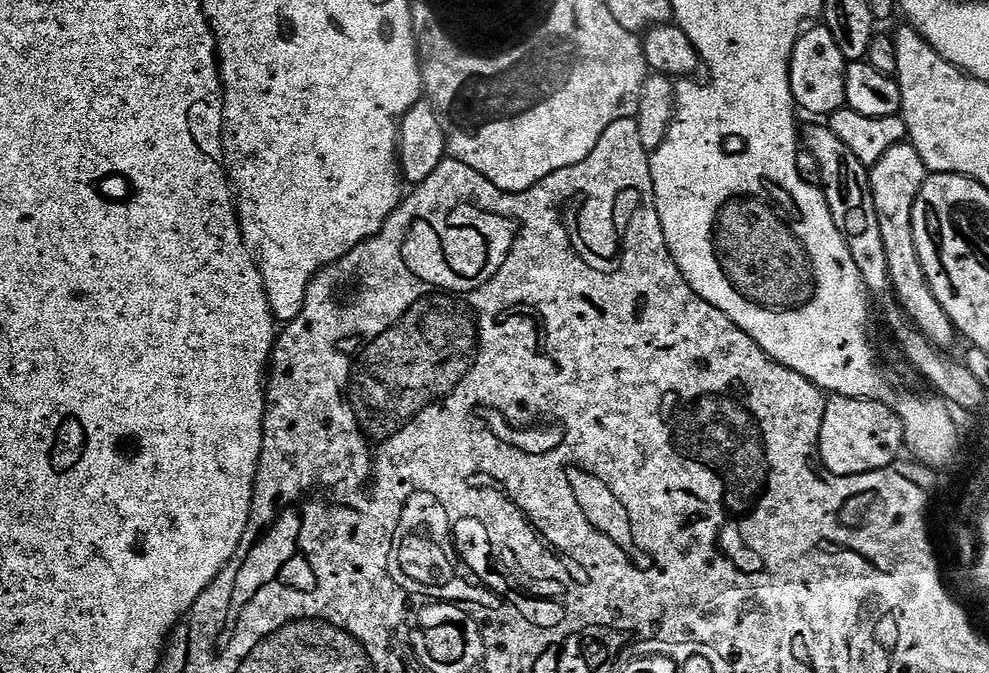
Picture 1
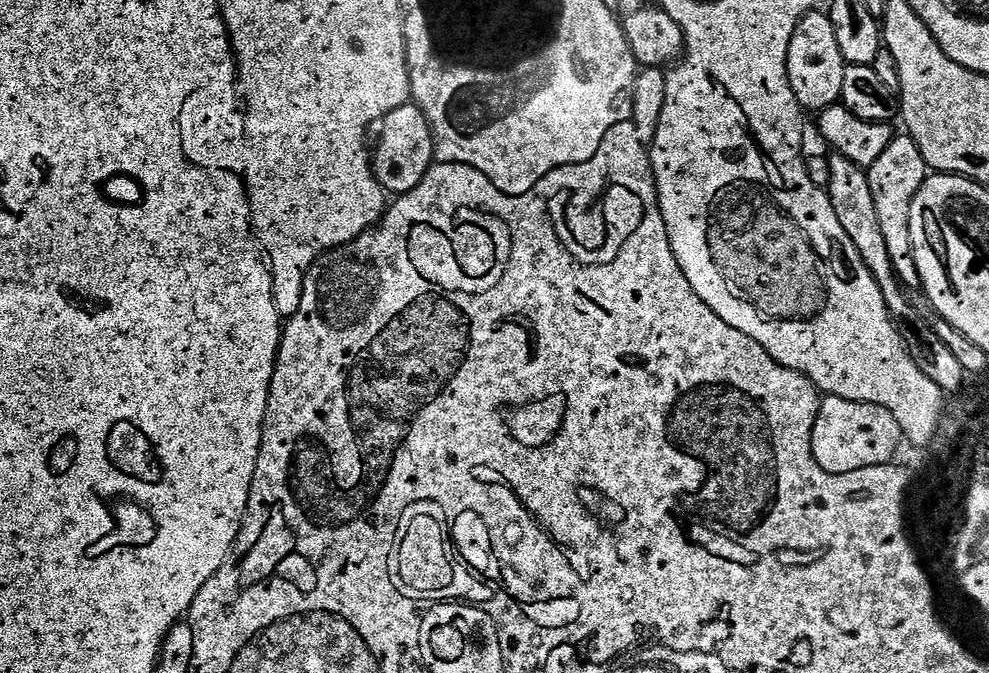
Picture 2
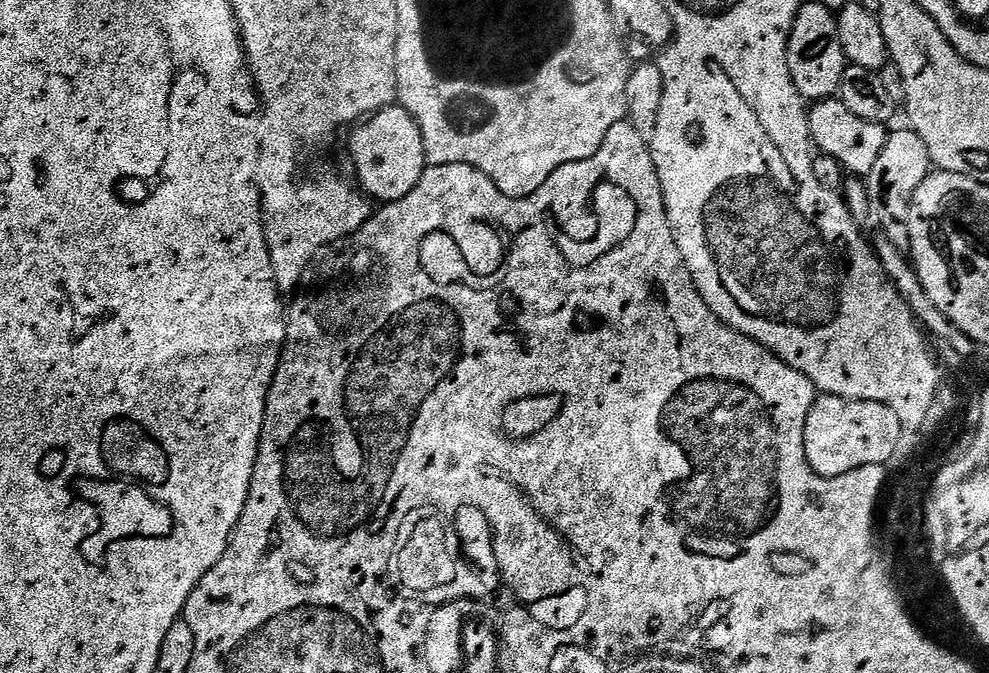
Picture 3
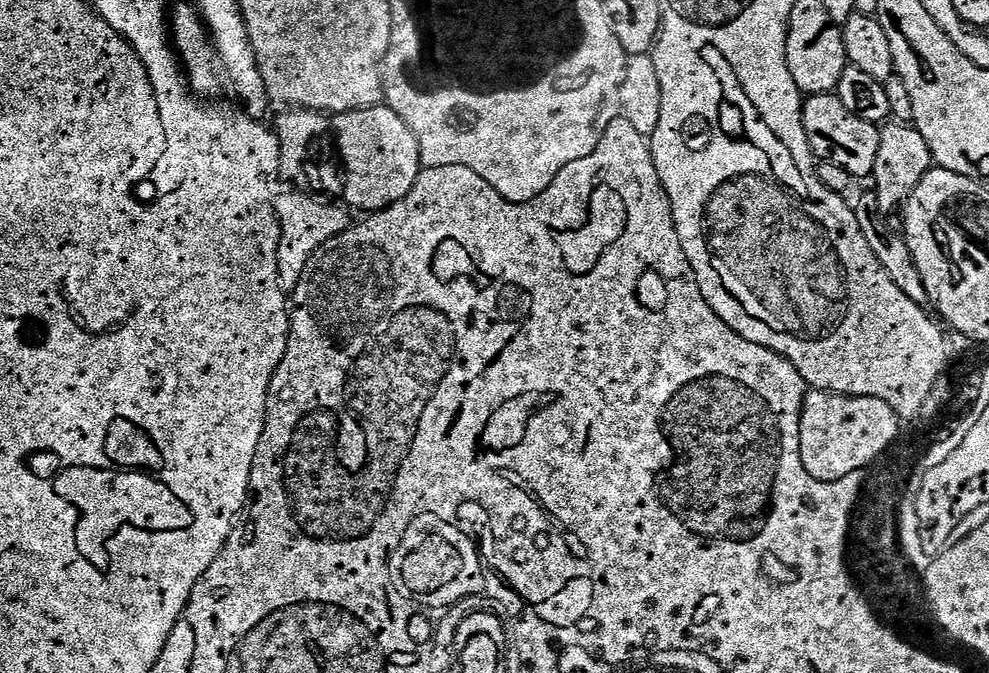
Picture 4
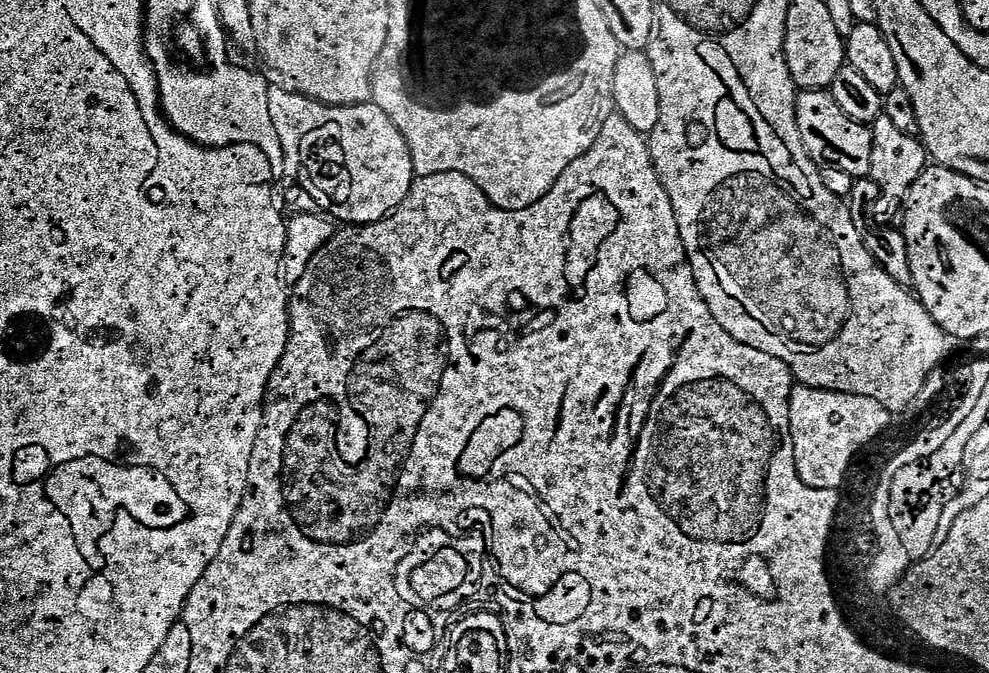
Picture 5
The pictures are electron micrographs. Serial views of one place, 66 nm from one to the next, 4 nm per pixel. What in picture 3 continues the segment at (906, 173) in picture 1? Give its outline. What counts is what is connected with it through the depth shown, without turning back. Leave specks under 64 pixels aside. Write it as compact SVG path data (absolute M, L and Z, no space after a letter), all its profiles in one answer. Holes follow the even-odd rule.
M911 130L905 132L893 131L884 143L882 154L878 154L878 162L874 162L874 170L866 177L868 189L868 206L871 215L881 224L883 235L894 242L894 246L901 250L909 247L908 242L908 215L910 202L914 198L914 190L922 186L922 182L930 174L928 151L918 138L918 134Z

